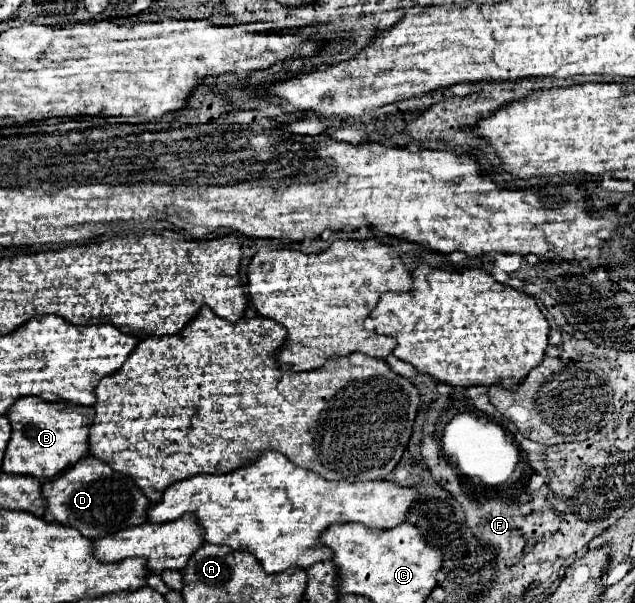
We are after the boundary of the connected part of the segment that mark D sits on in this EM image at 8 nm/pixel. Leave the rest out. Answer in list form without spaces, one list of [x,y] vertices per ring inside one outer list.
[[[91,455],[83,457],[75,467],[63,471],[61,475],[45,481],[43,495],[47,497],[47,521],[71,525],[89,539],[99,539],[145,523],[147,509],[151,505],[131,477],[113,471],[105,461]]]

